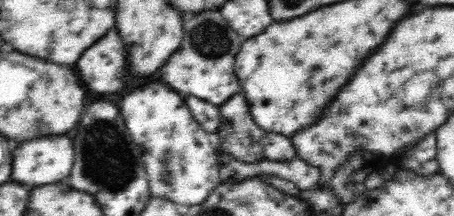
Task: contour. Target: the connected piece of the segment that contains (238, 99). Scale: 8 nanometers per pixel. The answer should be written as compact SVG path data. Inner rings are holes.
M243 94L231 96L225 103L218 106L218 110L221 115L221 122L219 122L218 129L214 131L215 135L217 135L217 143L219 143L217 147L214 147L214 151L218 155L221 152L226 152L226 155L230 155L230 157L233 159L237 159L239 163L259 163L259 161L263 159L285 163L285 161L295 159L297 156L294 145L289 136L275 132L268 132L254 122L254 119L250 114L250 104L247 103L247 100L243 97Z

